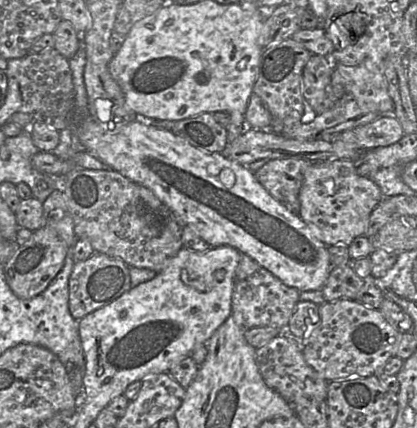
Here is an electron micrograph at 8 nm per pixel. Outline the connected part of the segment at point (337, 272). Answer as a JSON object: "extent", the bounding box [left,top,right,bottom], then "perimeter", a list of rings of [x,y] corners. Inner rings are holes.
{"extent":[321,264,365,301],"perimeter":[[[351,264],[333,266],[321,292],[326,301],[358,300],[364,283],[365,280],[358,277]]]}

